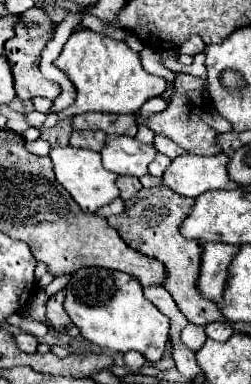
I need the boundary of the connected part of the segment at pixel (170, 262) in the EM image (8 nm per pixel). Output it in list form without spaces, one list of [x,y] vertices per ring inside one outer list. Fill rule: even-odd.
[[[155,187],[155,189],[141,189],[135,197],[125,201],[125,209],[121,215],[107,219],[107,223],[119,233],[119,237],[135,251],[159,259],[167,267],[167,281],[165,289],[175,299],[181,313],[195,325],[207,325],[213,321],[225,321],[217,303],[201,297],[197,289],[197,277],[201,269],[201,253],[203,245],[193,239],[185,239],[181,235],[181,221],[191,213],[193,199],[181,197],[173,193],[169,187]]]

